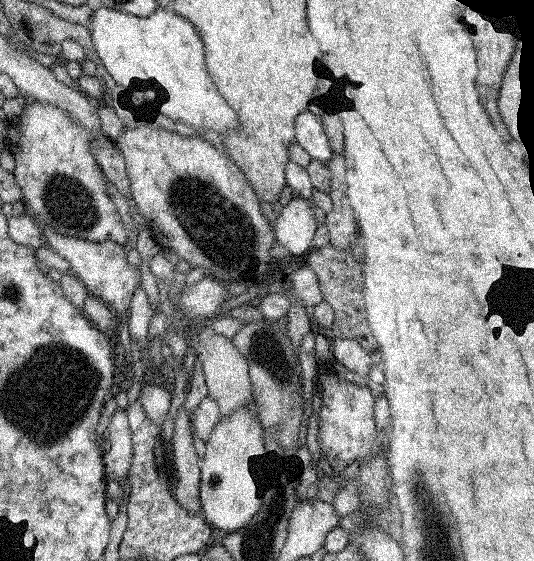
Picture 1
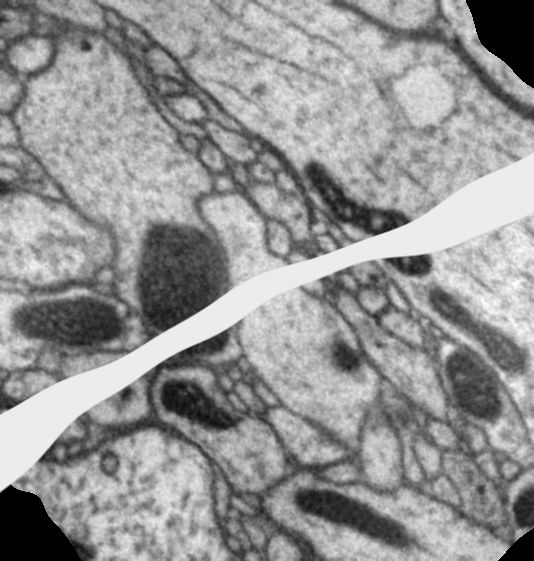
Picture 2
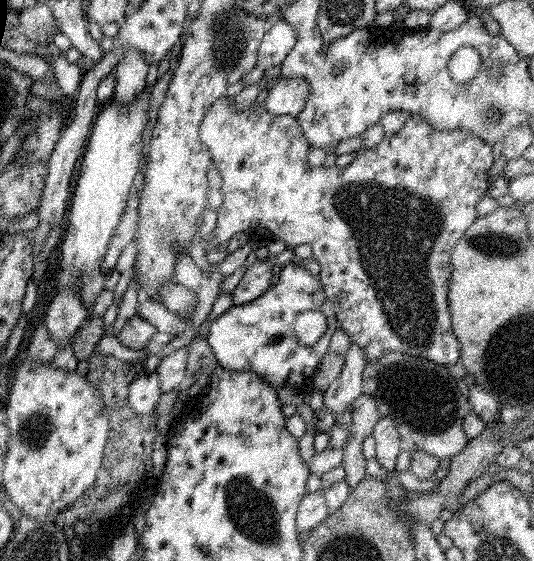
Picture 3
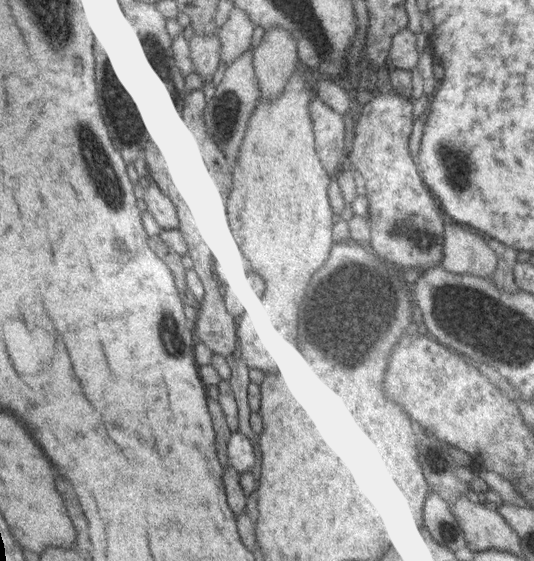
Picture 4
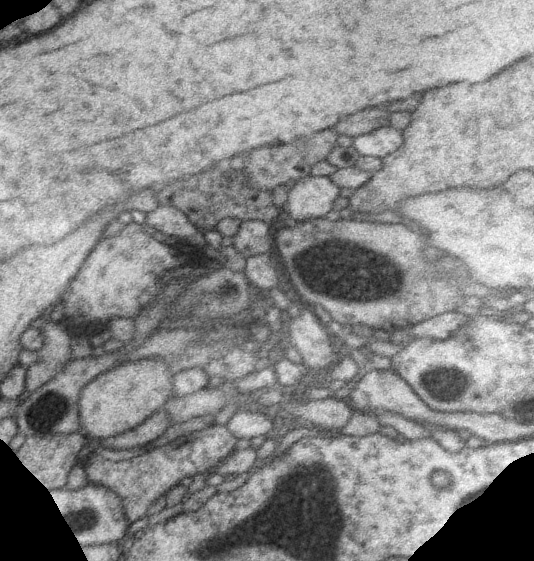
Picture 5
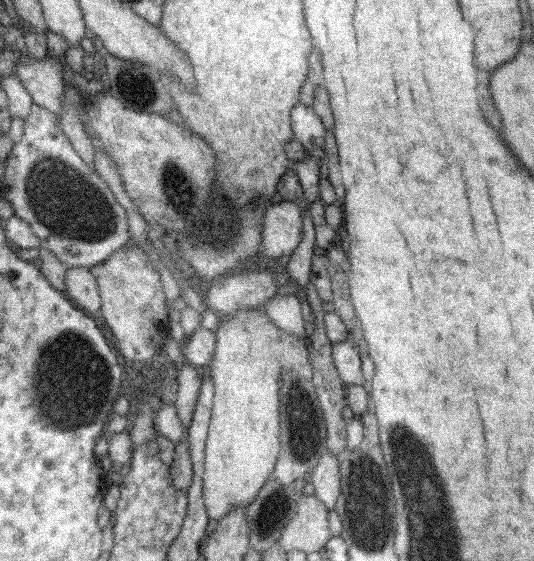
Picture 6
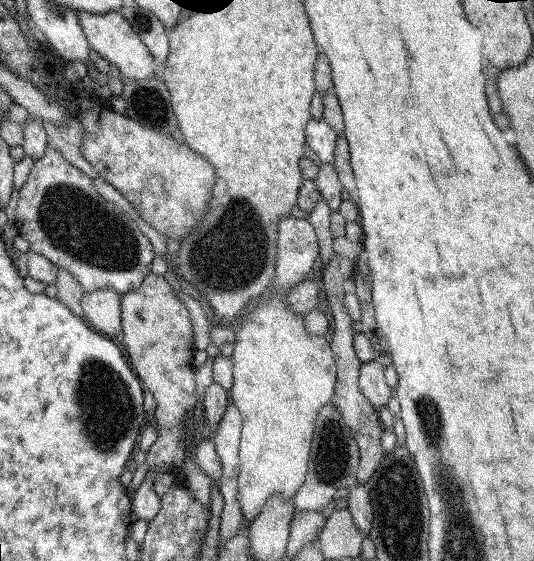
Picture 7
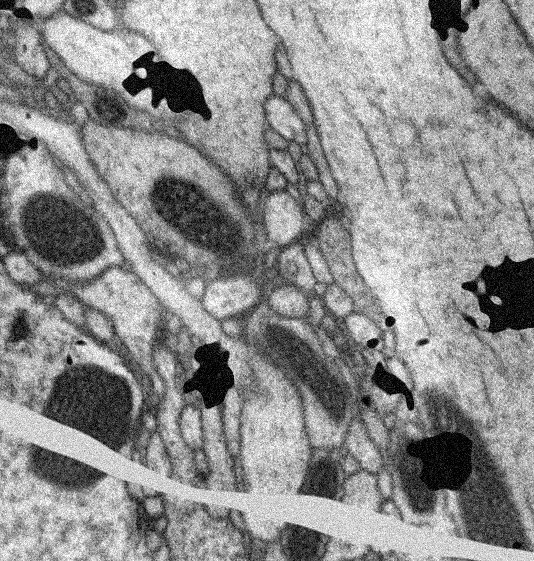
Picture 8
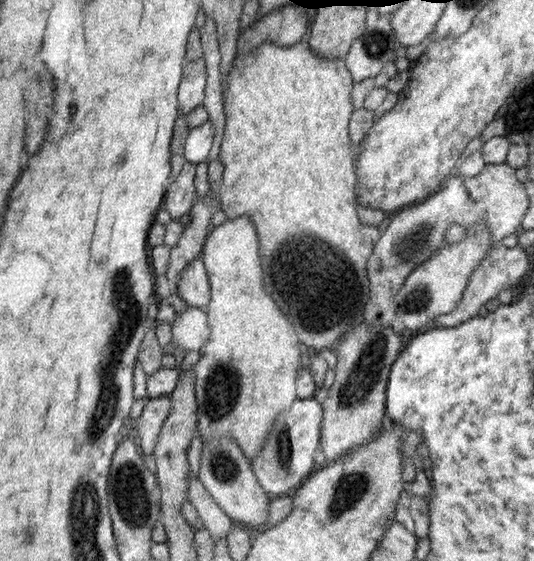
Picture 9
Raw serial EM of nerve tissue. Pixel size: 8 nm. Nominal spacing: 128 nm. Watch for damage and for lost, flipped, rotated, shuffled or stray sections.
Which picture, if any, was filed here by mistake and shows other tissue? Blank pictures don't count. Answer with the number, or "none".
3

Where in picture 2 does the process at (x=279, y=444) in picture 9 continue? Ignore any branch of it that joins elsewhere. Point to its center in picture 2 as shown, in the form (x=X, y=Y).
(x=312, y=448)

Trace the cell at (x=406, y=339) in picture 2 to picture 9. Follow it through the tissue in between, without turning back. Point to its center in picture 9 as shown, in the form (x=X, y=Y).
(x=150, y=422)

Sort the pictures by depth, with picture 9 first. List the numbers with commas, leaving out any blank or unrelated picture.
9, 2, 4, 7, 6, 8, 1, 5

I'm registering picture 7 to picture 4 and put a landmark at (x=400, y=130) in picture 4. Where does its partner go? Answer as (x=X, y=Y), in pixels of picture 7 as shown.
(x=156, y=431)

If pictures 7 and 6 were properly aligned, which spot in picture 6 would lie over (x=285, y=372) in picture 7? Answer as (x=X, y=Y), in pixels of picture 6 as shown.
(x=260, y=352)

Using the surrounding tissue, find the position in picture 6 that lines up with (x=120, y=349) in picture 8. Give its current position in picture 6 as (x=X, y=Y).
(x=106, y=327)

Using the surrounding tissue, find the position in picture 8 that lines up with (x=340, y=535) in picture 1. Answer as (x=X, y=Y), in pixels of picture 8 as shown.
(x=391, y=503)

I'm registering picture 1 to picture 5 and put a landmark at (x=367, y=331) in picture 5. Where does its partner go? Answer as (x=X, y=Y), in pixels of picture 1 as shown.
(x=158, y=245)

